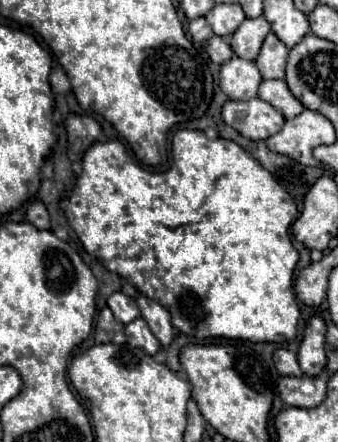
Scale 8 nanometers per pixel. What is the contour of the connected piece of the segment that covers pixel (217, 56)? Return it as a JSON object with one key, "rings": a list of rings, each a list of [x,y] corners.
{"rings":[[[213,35],[213,37],[205,43],[205,51],[207,51],[209,59],[211,59],[213,63],[217,63],[217,65],[221,65],[221,63],[225,63],[227,59],[233,57],[233,51],[231,51],[229,41],[223,39],[223,37],[217,37],[217,35]]]}

